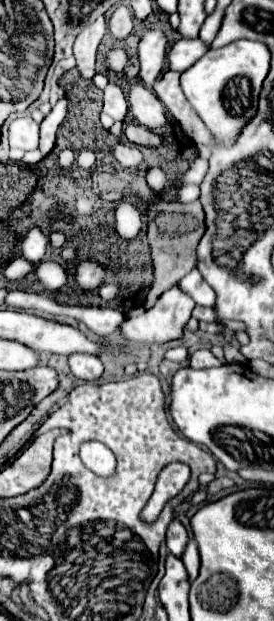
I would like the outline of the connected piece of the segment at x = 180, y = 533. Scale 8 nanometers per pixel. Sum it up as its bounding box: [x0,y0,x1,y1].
[166,519,188,557]

